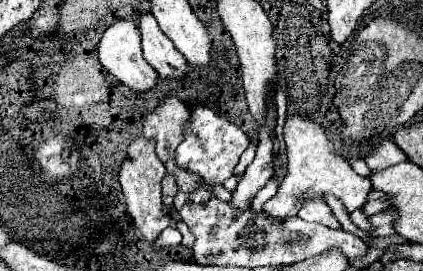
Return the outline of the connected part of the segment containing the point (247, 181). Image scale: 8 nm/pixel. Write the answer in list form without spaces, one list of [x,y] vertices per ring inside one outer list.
[[[268,102],[266,124],[258,128],[258,148],[252,164],[246,168],[238,188],[234,190],[232,204],[238,210],[248,210],[250,200],[258,194],[258,190],[268,182],[274,174],[274,150],[272,150],[272,128],[276,126],[276,106]]]

